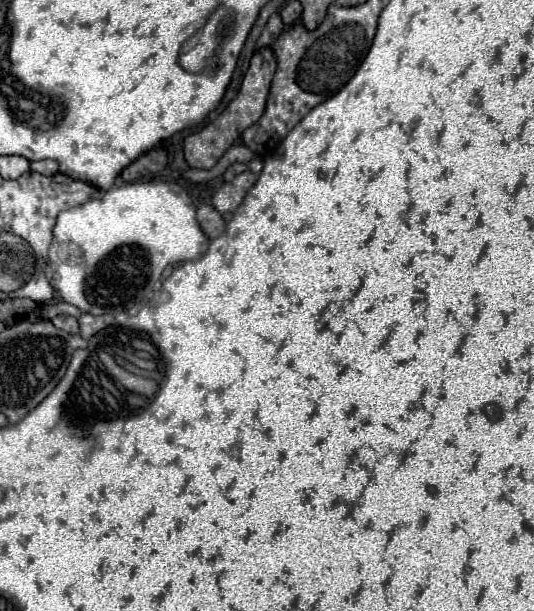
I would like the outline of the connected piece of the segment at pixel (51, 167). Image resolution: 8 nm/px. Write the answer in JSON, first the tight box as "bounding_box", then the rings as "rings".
{"bounding_box":[31,160,59,176],"rings":[[[41,160],[41,162],[31,162],[31,170],[45,174],[45,176],[53,176],[59,172],[59,166],[53,160]]]}

